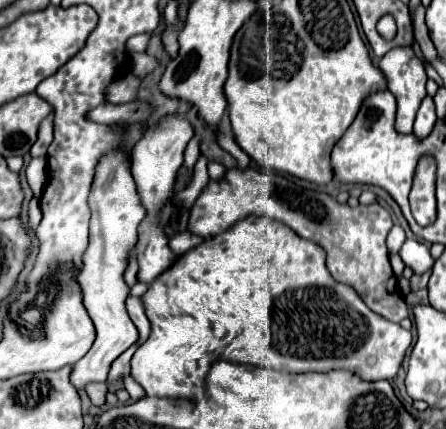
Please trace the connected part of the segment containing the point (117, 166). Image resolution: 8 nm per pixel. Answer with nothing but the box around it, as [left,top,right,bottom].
[71,151,145,391]

